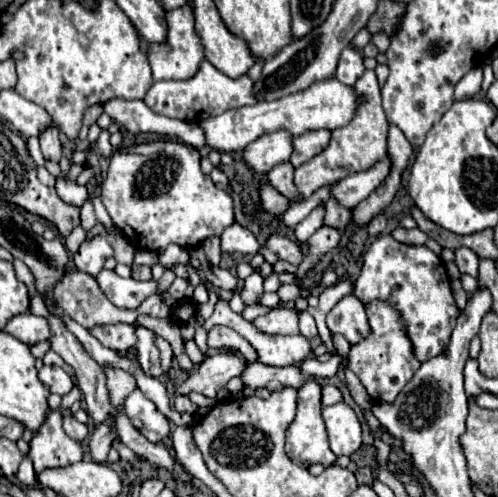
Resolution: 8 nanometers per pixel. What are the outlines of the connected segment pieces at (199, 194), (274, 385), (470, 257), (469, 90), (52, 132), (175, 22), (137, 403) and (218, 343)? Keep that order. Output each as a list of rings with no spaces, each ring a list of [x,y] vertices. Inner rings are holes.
[[[156,140],[136,144],[128,150],[116,150],[112,154],[110,170],[102,184],[102,202],[114,222],[114,226],[130,240],[134,248],[162,252],[170,242],[182,248],[196,248],[208,236],[220,236],[228,224],[234,222],[232,198],[226,190],[216,188],[212,178],[200,170],[200,152],[188,144],[176,140]]]
[[[260,362],[246,364],[242,372],[242,384],[256,390],[256,388],[268,388],[268,390],[282,390],[284,386],[300,388],[310,376],[302,376],[298,366],[286,366],[286,368],[274,368]]]
[[[456,248],[454,250],[454,262],[460,272],[478,274],[478,256],[470,248]]]
[[[472,68],[454,88],[454,100],[466,100],[472,98],[474,94],[480,92],[480,84],[482,84],[482,70],[480,68]]]
[[[50,126],[40,134],[40,146],[42,146],[42,154],[46,160],[56,160],[56,162],[60,160],[62,142],[60,142],[60,134],[56,126]]]
[[[188,4],[166,12],[168,22],[168,40],[164,44],[148,44],[148,60],[152,66],[154,80],[186,80],[198,72],[200,62],[204,60],[204,50],[200,46],[198,36],[194,34],[194,18],[192,8]]]
[[[134,390],[126,398],[124,412],[132,420],[134,428],[144,434],[150,442],[162,442],[162,438],[170,434],[168,418],[140,390]]]
[[[214,326],[208,332],[208,346],[218,348],[218,350],[222,350],[222,348],[224,350],[240,350],[240,354],[248,362],[254,362],[258,358],[254,348],[240,334],[236,334],[232,328],[226,328],[226,326]]]

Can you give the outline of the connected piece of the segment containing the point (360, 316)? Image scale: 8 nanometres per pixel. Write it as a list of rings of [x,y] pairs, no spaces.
[[[354,294],[344,296],[326,316],[326,324],[330,332],[340,332],[350,344],[360,342],[368,332],[368,318],[364,312],[364,304],[356,300]]]

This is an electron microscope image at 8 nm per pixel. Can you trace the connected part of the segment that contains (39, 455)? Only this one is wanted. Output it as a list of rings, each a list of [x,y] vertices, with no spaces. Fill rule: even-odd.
[[[48,408],[44,424],[34,432],[30,442],[28,458],[34,464],[34,470],[68,466],[80,462],[84,448],[78,440],[72,440],[62,428],[62,414],[58,408]]]

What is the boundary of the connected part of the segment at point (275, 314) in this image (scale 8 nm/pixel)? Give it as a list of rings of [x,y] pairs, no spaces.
[[[272,310],[266,316],[258,316],[252,324],[266,332],[266,334],[282,334],[282,336],[292,336],[292,334],[300,334],[298,328],[298,310]]]

